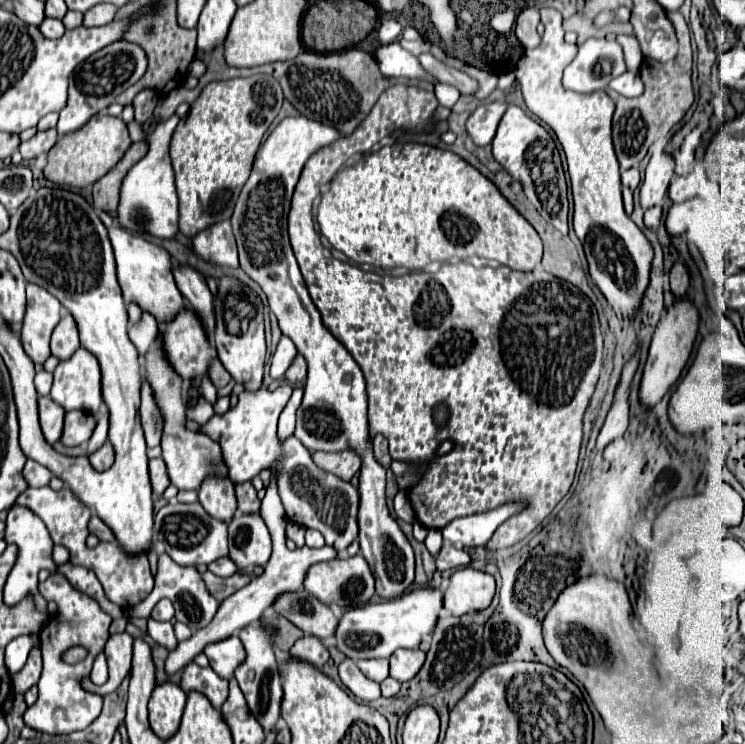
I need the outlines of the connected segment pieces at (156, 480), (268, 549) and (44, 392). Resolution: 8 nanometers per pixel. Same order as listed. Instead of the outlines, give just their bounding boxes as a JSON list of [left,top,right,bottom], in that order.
[[150,458,170,496],[228,512,272,568],[36,370,52,396]]

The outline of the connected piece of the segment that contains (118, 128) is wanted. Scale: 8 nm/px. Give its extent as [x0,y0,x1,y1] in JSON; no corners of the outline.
[44,114,130,188]

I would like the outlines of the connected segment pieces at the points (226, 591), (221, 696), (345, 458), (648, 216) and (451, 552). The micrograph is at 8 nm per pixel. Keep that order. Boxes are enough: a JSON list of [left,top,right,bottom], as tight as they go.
[[204,572,252,602],[180,664,228,708],[312,449,362,482],[644,206,662,230],[436,544,470,572]]

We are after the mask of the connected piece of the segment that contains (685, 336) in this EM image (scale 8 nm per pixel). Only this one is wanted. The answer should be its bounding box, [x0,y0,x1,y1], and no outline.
[640,302,698,408]

